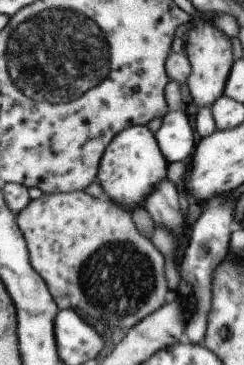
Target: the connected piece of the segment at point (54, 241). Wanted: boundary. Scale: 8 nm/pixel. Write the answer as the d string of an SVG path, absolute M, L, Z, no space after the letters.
M84 191L42 194L21 209L16 224L26 243L30 266L47 284L59 310L79 309L103 319L111 329L127 329L165 303L163 257L133 227L131 214L108 199L95 199Z

